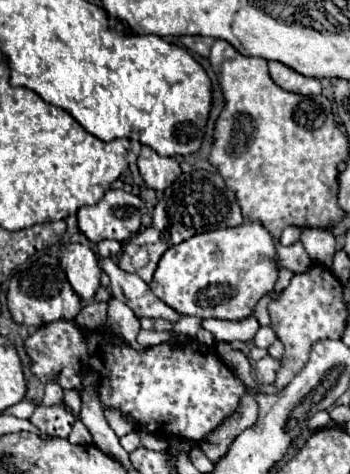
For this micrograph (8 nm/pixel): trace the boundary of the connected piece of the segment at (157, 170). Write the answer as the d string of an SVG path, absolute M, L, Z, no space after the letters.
M142 146L142 154L138 158L138 168L140 168L140 174L146 182L146 186L156 192L166 190L182 172L178 160L158 156L152 148L146 148L146 146Z

